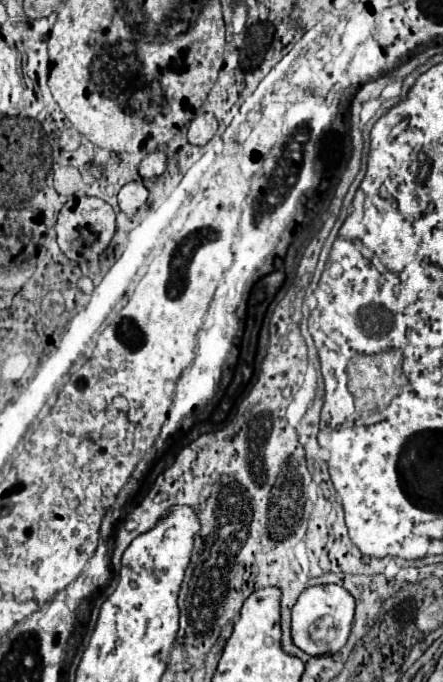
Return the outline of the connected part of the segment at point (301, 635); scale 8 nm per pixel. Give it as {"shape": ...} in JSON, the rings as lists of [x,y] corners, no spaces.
{"shape":[[[339,585],[307,587],[291,609],[291,639],[307,655],[335,655],[349,637],[355,613],[355,599]]]}

